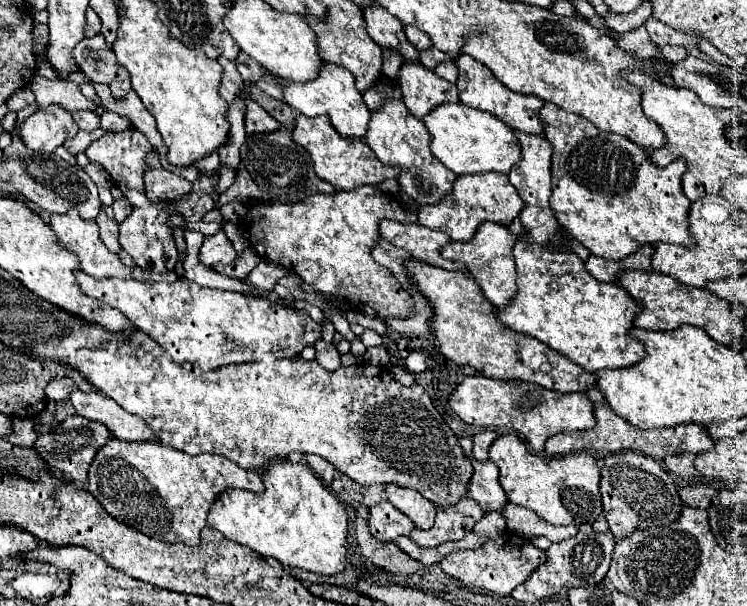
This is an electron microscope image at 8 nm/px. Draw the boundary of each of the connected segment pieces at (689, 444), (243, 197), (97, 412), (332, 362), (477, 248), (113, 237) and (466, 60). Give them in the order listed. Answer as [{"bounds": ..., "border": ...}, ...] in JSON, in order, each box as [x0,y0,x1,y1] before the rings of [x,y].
[{"bounds":[545,405,713,459],"border":[[[597,405],[593,409],[593,415],[595,415],[595,427],[593,429],[573,431],[573,433],[557,433],[557,435],[547,439],[545,453],[547,455],[565,455],[565,453],[575,453],[575,451],[607,451],[609,453],[609,451],[633,449],[633,451],[641,451],[653,459],[663,459],[667,455],[679,455],[679,453],[705,453],[713,447],[713,441],[711,441],[709,433],[705,431],[705,427],[699,427],[695,423],[643,431],[643,429],[627,423],[617,413],[613,413],[613,409],[609,405]]]},{"bounds":[215,129,335,210],"border":[[[279,129],[275,133],[249,135],[241,145],[241,165],[235,177],[235,183],[229,191],[218,198],[215,210],[219,210],[227,201],[261,201],[261,203],[291,203],[303,201],[315,193],[331,195],[335,187],[331,183],[321,181],[313,171],[313,161],[309,153],[291,141],[289,129]]]},{"bounds":[69,389,159,443],"border":[[[75,389],[69,399],[73,401],[77,415],[107,425],[107,429],[113,431],[113,435],[117,439],[137,441],[137,443],[139,441],[159,441],[143,419],[127,413],[113,399],[109,399],[101,393],[83,393],[83,391]]]},{"bounds":[315,339,339,371],"border":[[[323,339],[317,341],[317,349],[315,349],[315,359],[319,361],[321,367],[325,367],[327,371],[335,371],[339,369],[339,351],[337,351],[337,345],[331,345],[331,343],[325,343]]]},{"bounds":[441,223,517,307],"border":[[[483,223],[473,241],[469,243],[459,243],[459,241],[453,241],[449,245],[443,247],[441,255],[445,259],[453,259],[453,261],[461,261],[467,265],[469,273],[473,275],[473,279],[481,285],[483,293],[487,295],[487,299],[497,307],[505,307],[511,303],[511,299],[515,297],[517,293],[517,285],[515,285],[515,261],[513,261],[513,247],[517,243],[517,235],[509,233],[505,227],[497,225],[497,223]]]},{"bounds":[95,209,119,253],"border":[[[101,209],[99,211],[99,217],[95,219],[97,221],[97,225],[99,225],[99,229],[101,229],[101,239],[103,239],[103,243],[109,247],[109,251],[111,253],[119,253],[119,225],[113,221],[113,219],[109,219],[107,215],[105,215],[105,211]]]},{"bounds":[455,55,545,135],"border":[[[461,55],[455,59],[455,65],[459,69],[459,79],[457,79],[457,89],[459,89],[459,99],[467,107],[475,107],[481,111],[487,111],[501,121],[505,121],[511,129],[521,131],[521,133],[535,133],[535,135],[545,135],[545,125],[539,121],[539,111],[543,109],[543,101],[539,97],[515,93],[507,89],[483,63],[475,61],[469,55]]]}]

